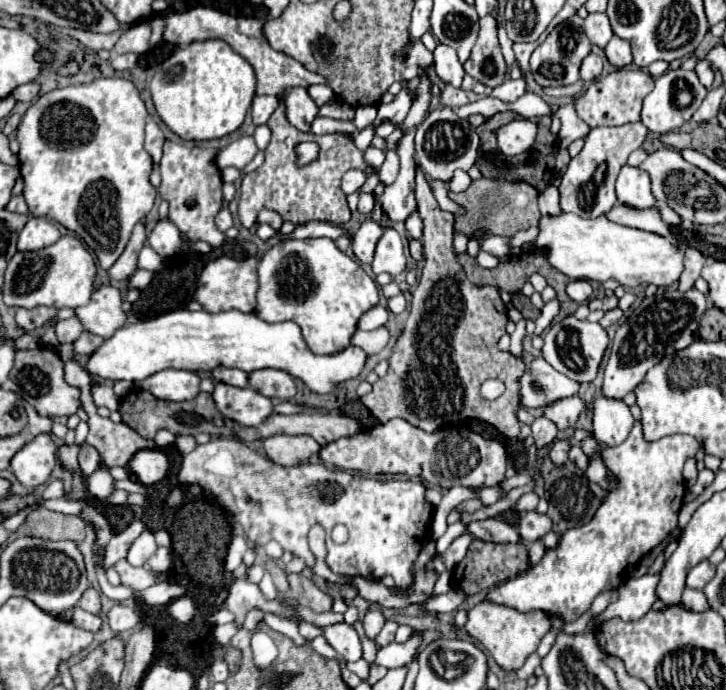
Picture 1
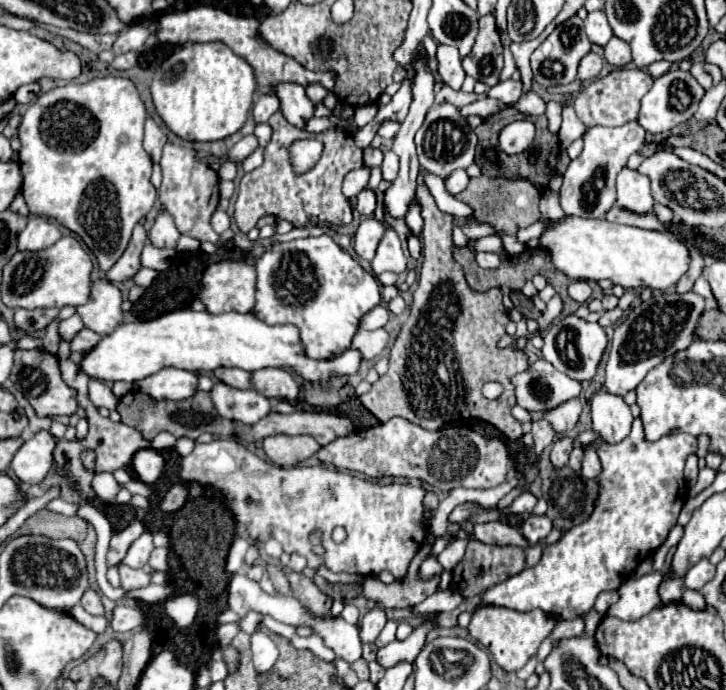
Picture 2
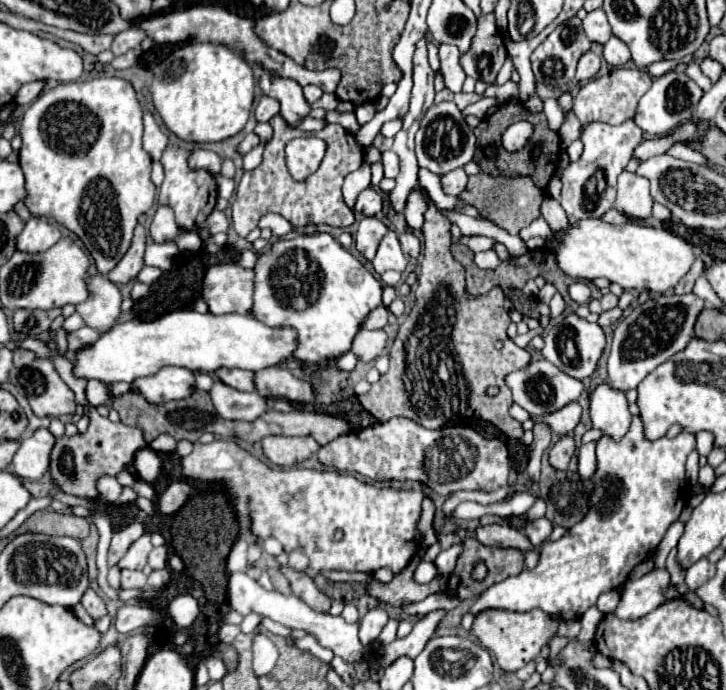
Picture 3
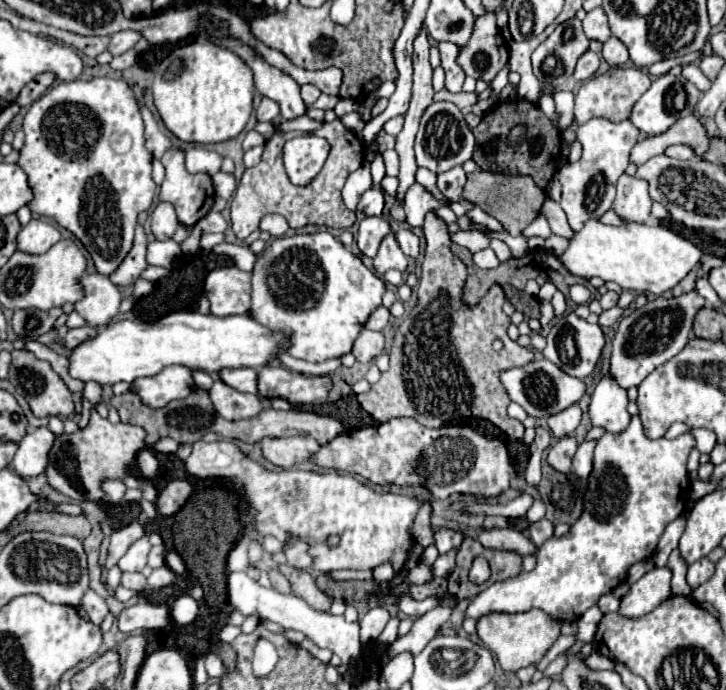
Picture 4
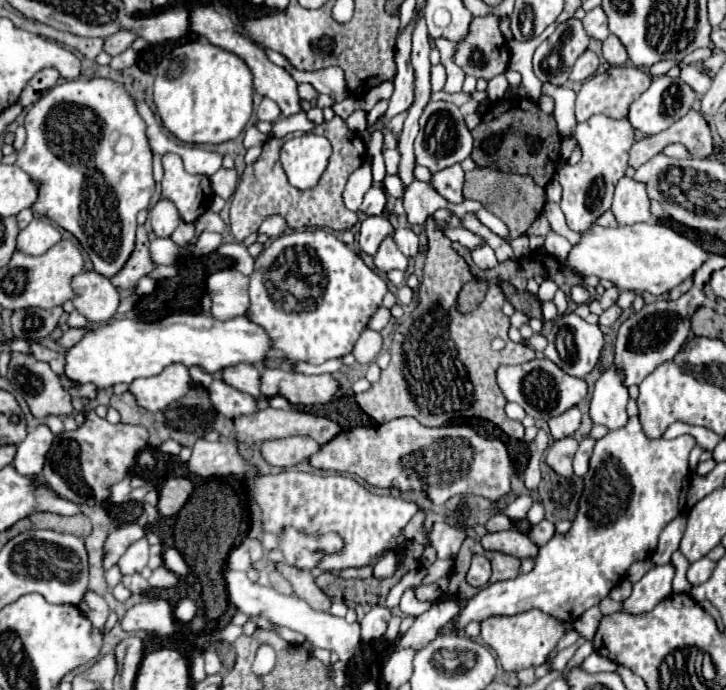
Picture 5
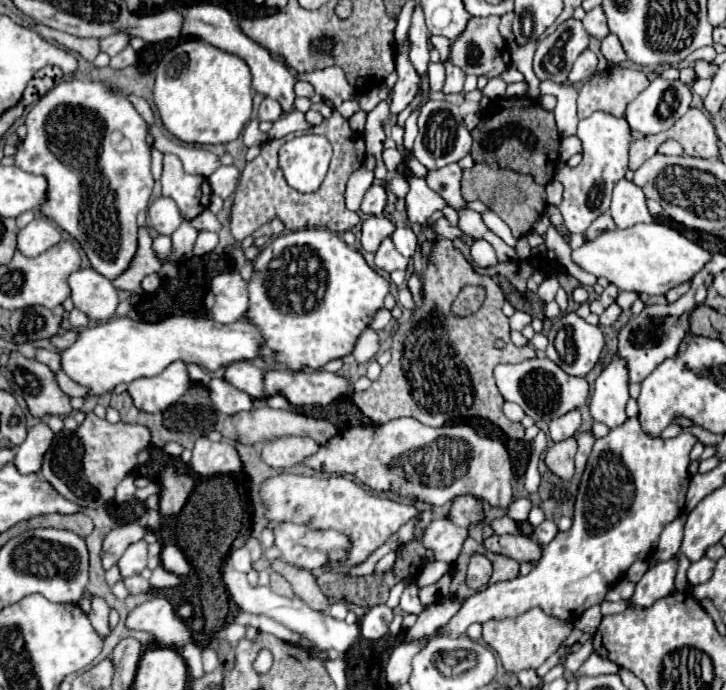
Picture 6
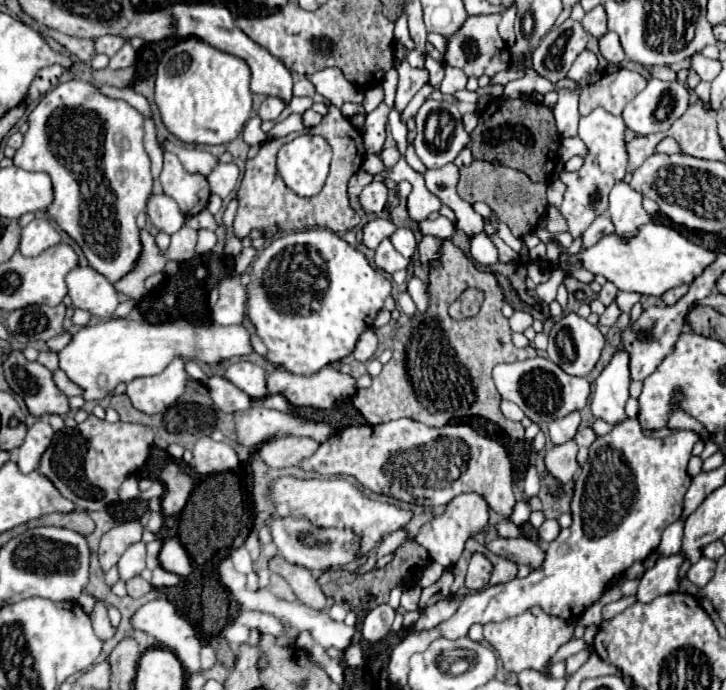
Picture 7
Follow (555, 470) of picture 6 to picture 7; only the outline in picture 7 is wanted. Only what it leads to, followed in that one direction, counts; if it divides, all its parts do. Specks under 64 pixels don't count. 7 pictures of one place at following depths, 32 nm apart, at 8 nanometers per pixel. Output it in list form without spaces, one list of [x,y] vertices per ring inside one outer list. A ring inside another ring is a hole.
[[[574,440],[562,444],[562,446],[554,446],[546,452],[544,456],[544,464],[548,468],[548,472],[560,480],[560,482],[570,482],[578,470],[578,462],[576,462],[576,454],[578,454],[578,446]]]

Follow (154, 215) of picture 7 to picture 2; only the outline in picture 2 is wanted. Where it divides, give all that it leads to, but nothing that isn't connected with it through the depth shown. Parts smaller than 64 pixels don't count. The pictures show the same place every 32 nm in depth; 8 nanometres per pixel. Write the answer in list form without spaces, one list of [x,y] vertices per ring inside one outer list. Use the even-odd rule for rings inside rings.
[[[168,210],[158,212],[148,236],[156,246],[174,246],[178,242],[180,232],[176,230],[176,224],[172,222],[172,214],[168,214]]]

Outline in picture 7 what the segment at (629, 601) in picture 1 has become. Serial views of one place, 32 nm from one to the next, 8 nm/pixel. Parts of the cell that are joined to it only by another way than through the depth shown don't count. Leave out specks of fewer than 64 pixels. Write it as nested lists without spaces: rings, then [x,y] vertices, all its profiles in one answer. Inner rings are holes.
[[[676,552],[672,556],[662,556],[658,558],[658,562],[654,564],[654,568],[650,568],[638,586],[636,598],[638,602],[652,602],[656,596],[662,594],[672,594],[678,590],[678,572],[680,566],[684,564],[686,556],[684,552]]]

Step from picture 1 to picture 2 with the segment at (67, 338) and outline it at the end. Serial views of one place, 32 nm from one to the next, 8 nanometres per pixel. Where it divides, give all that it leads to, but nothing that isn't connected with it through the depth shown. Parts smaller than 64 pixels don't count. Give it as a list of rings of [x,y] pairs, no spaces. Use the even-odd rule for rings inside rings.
[[[74,314],[74,316],[70,316],[68,320],[62,320],[62,322],[60,322],[60,336],[62,336],[64,340],[72,340],[72,336],[74,336],[82,326],[84,326],[84,324],[80,322],[80,316]]]

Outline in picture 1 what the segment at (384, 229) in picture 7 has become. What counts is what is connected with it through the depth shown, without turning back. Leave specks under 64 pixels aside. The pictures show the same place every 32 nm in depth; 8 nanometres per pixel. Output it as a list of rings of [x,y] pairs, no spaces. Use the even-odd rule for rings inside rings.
[[[374,220],[362,222],[362,226],[358,228],[358,232],[352,238],[352,250],[360,262],[366,262],[366,264],[372,262],[376,242],[380,240],[382,232],[384,232],[384,228],[378,222],[374,222]]]

